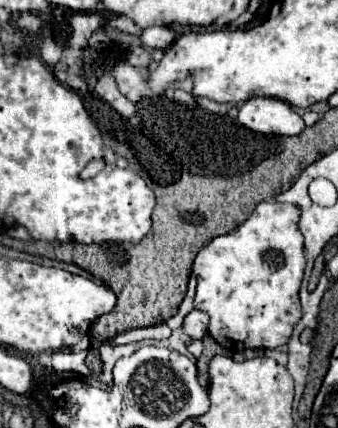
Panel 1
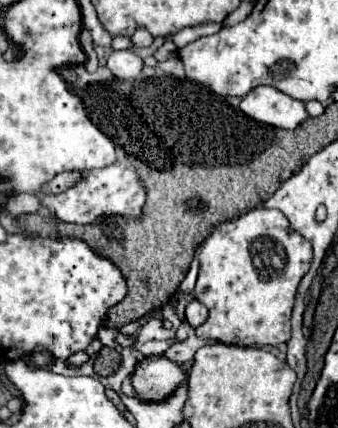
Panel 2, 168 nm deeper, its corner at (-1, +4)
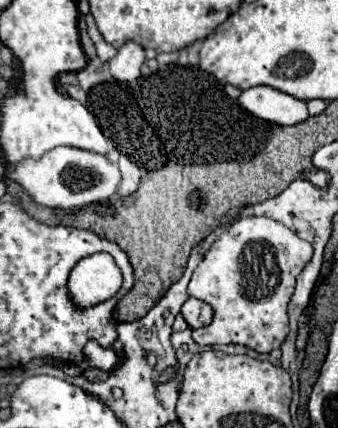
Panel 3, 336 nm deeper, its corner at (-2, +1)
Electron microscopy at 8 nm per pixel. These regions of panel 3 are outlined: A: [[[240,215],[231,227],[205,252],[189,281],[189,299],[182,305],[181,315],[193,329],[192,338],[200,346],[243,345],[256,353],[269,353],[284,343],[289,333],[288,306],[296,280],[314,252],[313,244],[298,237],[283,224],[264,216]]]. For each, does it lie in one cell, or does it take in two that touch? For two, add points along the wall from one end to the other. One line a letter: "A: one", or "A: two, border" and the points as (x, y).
A: two, border (189, 297), (203, 300), (213, 311), (211, 321), (206, 326), (193, 330)

